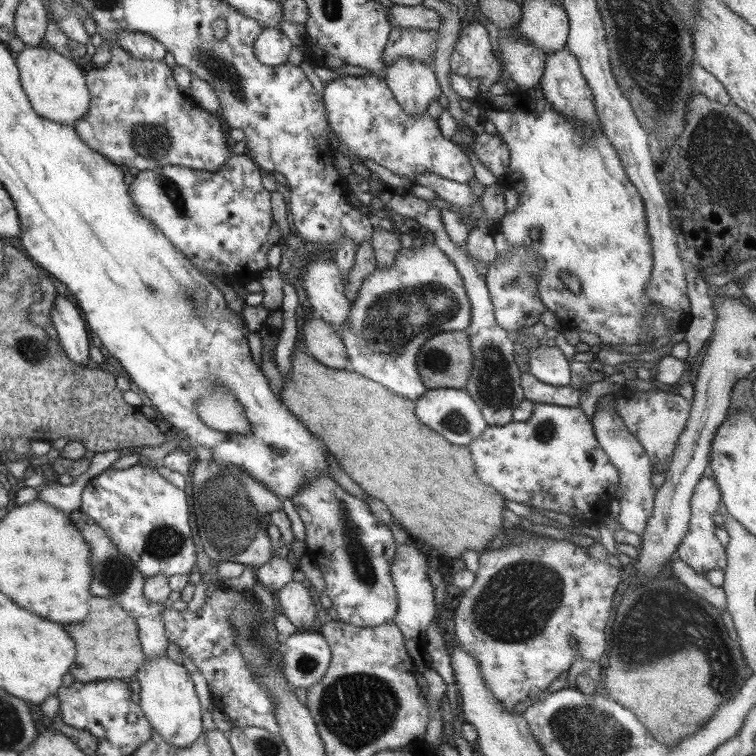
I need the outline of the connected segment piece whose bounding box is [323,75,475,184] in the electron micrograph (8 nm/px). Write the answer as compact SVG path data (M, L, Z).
M340 76L325 84L323 100L324 108L328 111L327 122L332 127L334 135L340 139L340 147L350 150L347 152L350 158L353 159L353 153L356 153L359 155L360 161L370 159L398 176L408 176L412 181L416 175L427 173L464 184L468 184L470 180L475 178L469 157L462 151L462 147L445 138L440 131L437 120L427 112L420 113L419 116L409 116L402 110L384 77Z

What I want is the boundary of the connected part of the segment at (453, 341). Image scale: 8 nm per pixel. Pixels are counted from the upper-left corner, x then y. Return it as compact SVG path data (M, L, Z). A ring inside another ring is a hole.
M452 331L436 334L424 345L416 357L418 373L427 389L451 388L466 390L466 383L474 366L474 354L467 331Z

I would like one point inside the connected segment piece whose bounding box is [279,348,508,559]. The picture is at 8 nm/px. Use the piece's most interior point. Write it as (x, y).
(430, 486)

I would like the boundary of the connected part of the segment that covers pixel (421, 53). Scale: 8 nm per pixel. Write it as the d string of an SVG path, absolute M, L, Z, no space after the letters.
M391 28L389 39L384 48L385 68L390 67L400 57L410 57L424 64L433 64L438 49L438 32L420 28Z

